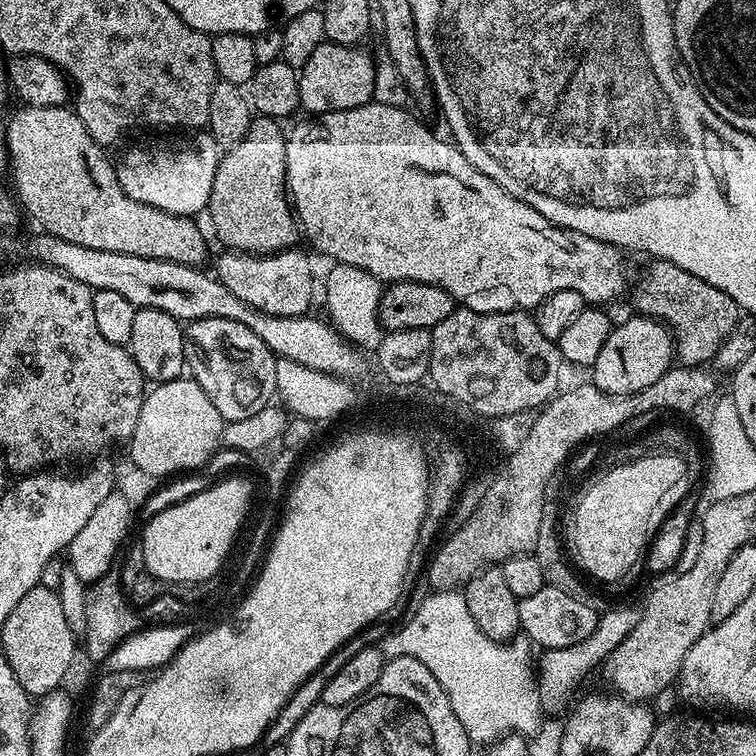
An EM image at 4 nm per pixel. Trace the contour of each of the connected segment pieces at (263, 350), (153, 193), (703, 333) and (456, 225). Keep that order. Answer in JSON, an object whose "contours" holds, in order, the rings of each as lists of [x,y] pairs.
{"contours":[[[[211,316],[205,320],[191,321],[184,328],[184,358],[187,371],[191,379],[196,381],[202,390],[206,390],[206,398],[214,402],[218,414],[223,420],[237,420],[238,418],[250,418],[250,414],[258,414],[258,410],[269,407],[276,396],[276,361],[277,357],[242,322],[234,322],[230,318],[218,318]]],[[[207,130],[197,131],[193,136],[193,140],[164,140],[161,144],[130,149],[118,160],[116,170],[122,190],[130,198],[170,214],[195,217],[196,212],[203,213],[214,186],[214,174],[218,174],[222,146]]],[[[653,259],[652,265],[648,268],[648,273],[640,280],[640,285],[636,288],[636,293],[632,296],[632,304],[637,313],[643,317],[652,317],[660,321],[668,328],[675,341],[675,359],[684,366],[704,366],[712,362],[716,351],[727,340],[727,336],[736,328],[736,321],[742,313],[737,308],[736,303],[718,286],[710,286],[710,282],[702,282],[694,274],[682,270],[665,260]]],[[[378,103],[363,104],[357,108],[347,108],[344,112],[325,112],[319,117],[317,124],[300,124],[286,139],[286,183],[290,203],[295,211],[296,219],[303,235],[320,252],[333,256],[337,264],[349,264],[360,267],[381,282],[413,280],[426,282],[446,290],[457,305],[475,312],[514,312],[517,310],[535,310],[550,294],[558,294],[558,290],[578,290],[582,298],[592,306],[608,306],[610,302],[621,299],[616,293],[616,284],[626,282],[624,272],[625,253],[601,240],[590,238],[586,234],[570,232],[559,224],[551,224],[538,210],[534,210],[526,202],[514,198],[494,178],[482,174],[460,153],[455,143],[445,137],[436,135],[431,127],[427,128],[420,120],[415,120],[408,113],[407,107],[380,105]]]]}

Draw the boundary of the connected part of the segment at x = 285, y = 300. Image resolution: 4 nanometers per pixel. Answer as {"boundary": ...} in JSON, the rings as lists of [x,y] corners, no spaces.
{"boundary":[[[231,250],[221,251],[215,275],[248,308],[271,316],[302,316],[312,304],[312,264],[301,250],[273,252],[271,256],[249,256]]]}

